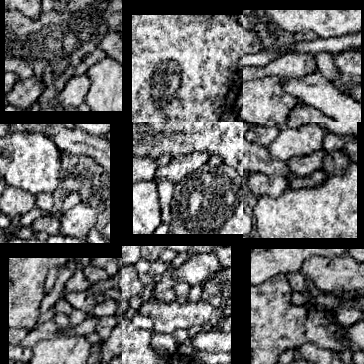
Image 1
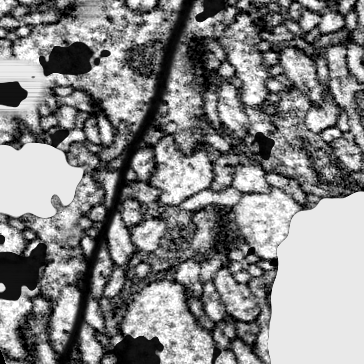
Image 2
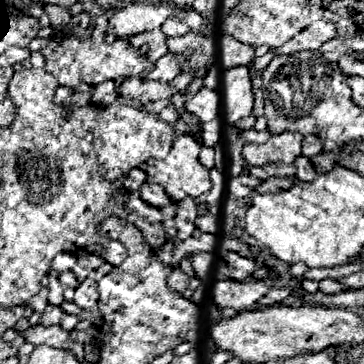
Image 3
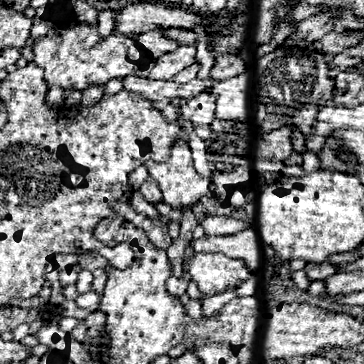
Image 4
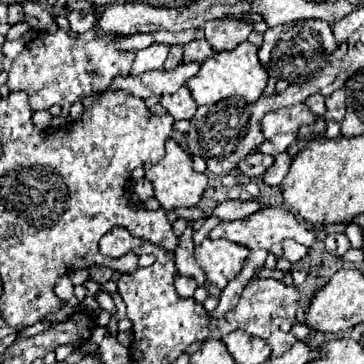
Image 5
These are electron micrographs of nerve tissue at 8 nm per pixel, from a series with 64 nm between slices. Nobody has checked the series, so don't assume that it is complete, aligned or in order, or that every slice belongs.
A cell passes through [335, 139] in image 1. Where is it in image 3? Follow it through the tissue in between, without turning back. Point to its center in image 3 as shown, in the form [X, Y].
[313, 146]

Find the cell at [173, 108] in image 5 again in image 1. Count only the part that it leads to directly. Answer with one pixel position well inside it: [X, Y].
[76, 89]

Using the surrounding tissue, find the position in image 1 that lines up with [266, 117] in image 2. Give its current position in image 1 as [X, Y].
[19, 55]

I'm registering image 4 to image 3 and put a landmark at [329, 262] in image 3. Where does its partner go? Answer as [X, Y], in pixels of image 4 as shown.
[328, 261]

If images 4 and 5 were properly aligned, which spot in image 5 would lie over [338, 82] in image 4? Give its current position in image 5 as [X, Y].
[350, 44]

